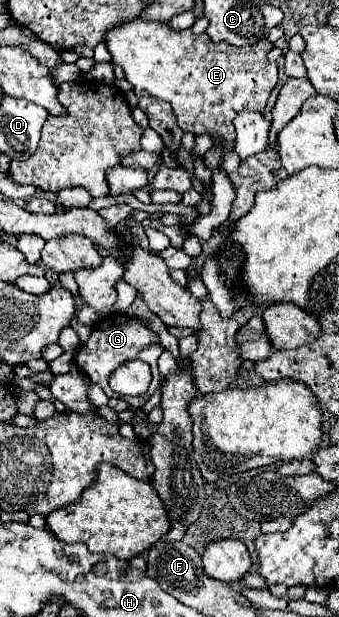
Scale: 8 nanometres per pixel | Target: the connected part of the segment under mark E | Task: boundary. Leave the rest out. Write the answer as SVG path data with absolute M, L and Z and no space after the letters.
M134 18L132 22L112 28L106 34L106 44L112 60L122 66L126 80L134 86L136 96L154 96L166 100L172 106L178 126L184 132L192 132L196 136L208 134L212 140L222 138L222 146L212 146L210 152L204 154L204 166L210 170L218 170L224 154L234 148L236 130L232 128L232 120L236 118L236 114L242 110L264 112L270 92L278 84L278 66L276 62L270 62L266 58L266 54L272 50L272 44L268 40L260 40L254 46L236 48L228 42L214 42L206 34L194 34L190 28L174 32L164 22L144 22L140 18Z

